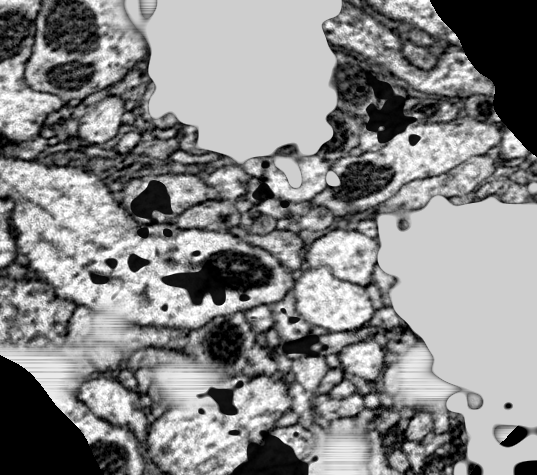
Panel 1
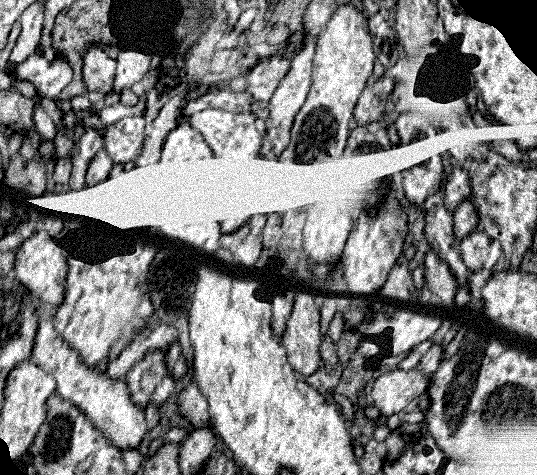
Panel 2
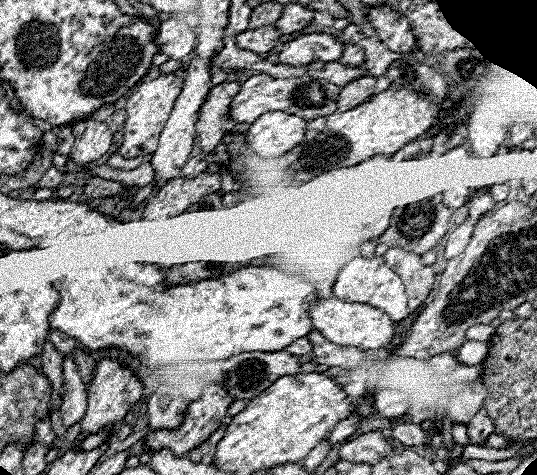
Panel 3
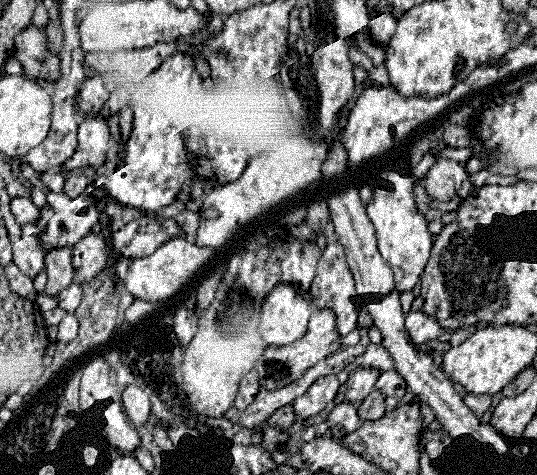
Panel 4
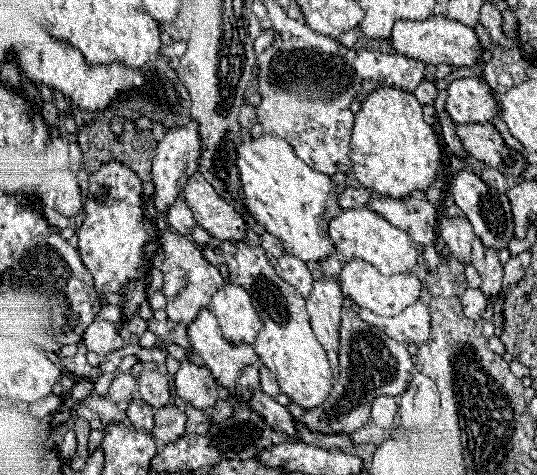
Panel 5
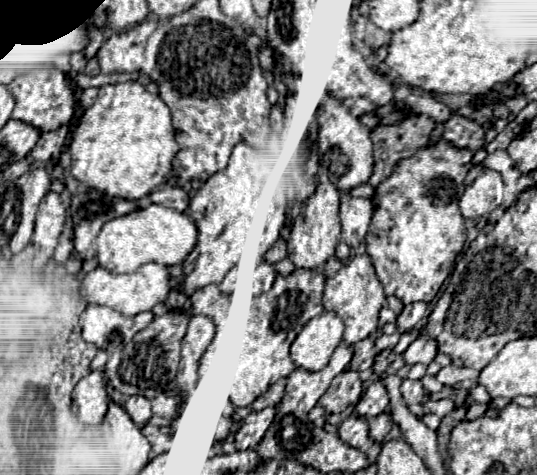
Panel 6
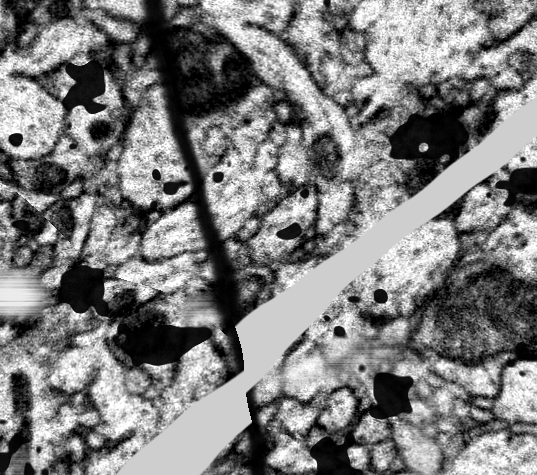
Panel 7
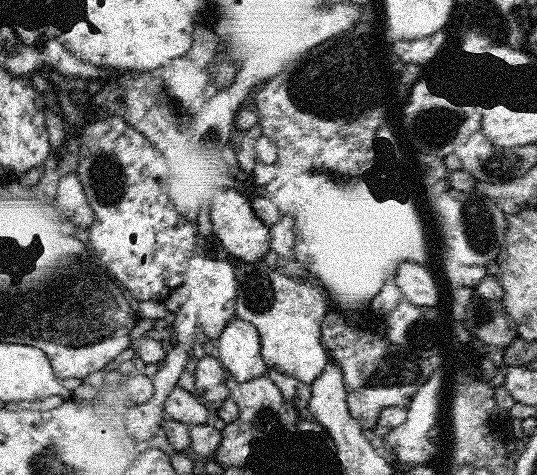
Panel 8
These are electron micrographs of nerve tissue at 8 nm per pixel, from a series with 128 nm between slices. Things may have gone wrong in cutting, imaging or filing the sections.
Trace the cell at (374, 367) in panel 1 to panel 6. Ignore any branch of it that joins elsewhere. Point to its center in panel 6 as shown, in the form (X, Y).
(48, 225)

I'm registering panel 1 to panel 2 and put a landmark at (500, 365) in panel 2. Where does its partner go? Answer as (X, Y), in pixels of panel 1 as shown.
(111, 32)

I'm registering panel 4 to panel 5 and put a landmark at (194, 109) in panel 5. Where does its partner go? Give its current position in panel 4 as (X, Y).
(343, 140)

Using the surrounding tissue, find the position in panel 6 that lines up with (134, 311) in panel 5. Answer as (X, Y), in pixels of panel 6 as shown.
(410, 324)

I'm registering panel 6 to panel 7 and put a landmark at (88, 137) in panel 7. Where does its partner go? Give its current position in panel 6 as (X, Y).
(37, 123)

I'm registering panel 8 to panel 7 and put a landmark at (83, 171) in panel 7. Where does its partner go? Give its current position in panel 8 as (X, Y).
(449, 161)

